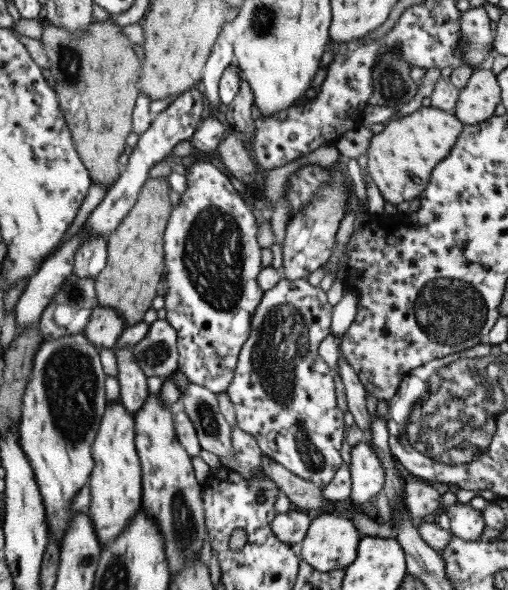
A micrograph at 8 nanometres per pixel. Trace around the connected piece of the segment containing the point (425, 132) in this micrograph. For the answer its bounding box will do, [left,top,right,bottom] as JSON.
[368,106,464,206]

